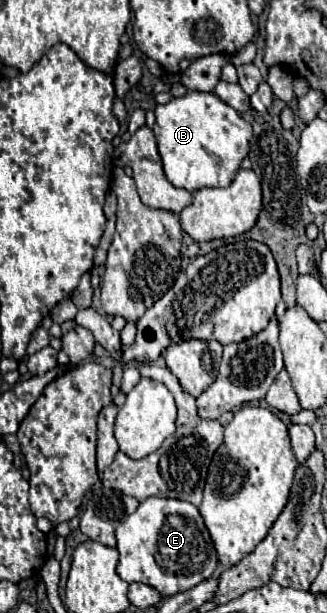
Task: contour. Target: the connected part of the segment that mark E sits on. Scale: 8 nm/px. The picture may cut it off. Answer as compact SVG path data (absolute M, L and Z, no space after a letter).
M144 499L138 509L120 523L116 539L120 551L120 563L116 567L118 575L126 583L146 583L162 597L192 589L210 579L218 567L218 553L200 511L192 503L180 499Z

